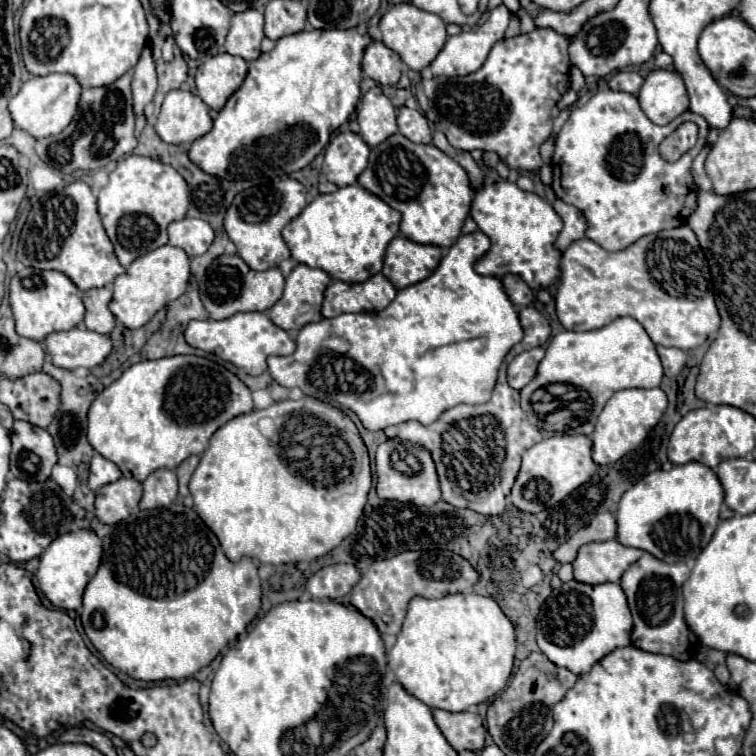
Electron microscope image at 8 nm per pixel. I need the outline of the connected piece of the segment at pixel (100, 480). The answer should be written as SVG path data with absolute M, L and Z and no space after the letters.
M100 454L92 456L92 460L90 460L90 476L88 476L88 486L92 490L98 490L104 484L116 482L120 476L122 476L122 472L114 462L106 460Z

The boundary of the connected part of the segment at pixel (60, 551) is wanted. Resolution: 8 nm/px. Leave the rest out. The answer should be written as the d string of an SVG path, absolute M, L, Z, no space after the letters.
M74 530L66 532L64 536L58 536L40 556L40 566L36 572L38 586L44 592L44 596L62 610L78 610L82 606L82 594L86 584L92 578L92 572L96 574L102 558L102 542L96 536L94 530Z

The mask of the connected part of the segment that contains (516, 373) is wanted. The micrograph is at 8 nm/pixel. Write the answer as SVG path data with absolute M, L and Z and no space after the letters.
M532 348L532 350L518 354L508 364L508 384L514 390L522 390L536 374L536 368L538 368L542 358L544 358L544 348Z

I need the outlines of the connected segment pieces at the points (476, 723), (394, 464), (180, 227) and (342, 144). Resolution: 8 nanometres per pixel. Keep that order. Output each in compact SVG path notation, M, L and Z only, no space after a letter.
M432 710L434 720L438 728L442 730L444 738L450 742L450 746L458 752L462 750L482 750L486 730L482 724L482 718L476 712L446 712L446 710Z
M386 440L376 450L376 492L382 500L396 502L412 502L416 506L434 506L440 498L440 482L436 476L436 466L426 448L412 442L402 440Z
M186 216L184 220L172 222L168 226L168 238L168 244L182 248L188 256L200 256L210 248L214 230L206 220Z
M350 130L338 132L326 148L322 172L330 182L334 182L340 188L356 184L356 176L368 164L368 154L370 148L358 134Z

